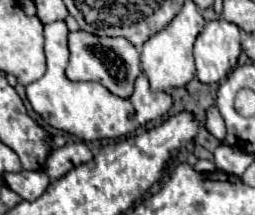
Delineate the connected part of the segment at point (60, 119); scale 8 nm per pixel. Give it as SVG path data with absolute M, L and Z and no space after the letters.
M64 21L44 25L44 51L48 63L46 73L42 79L26 85L26 97L32 109L48 127L76 135L82 141L118 139L166 115L172 107L172 97L164 91L150 91L148 79L144 75L138 77L138 83L134 85L134 95L130 99L118 99L116 95L110 95L110 91L106 91L106 87L102 87L100 83L70 81L64 73L68 65L68 27Z

